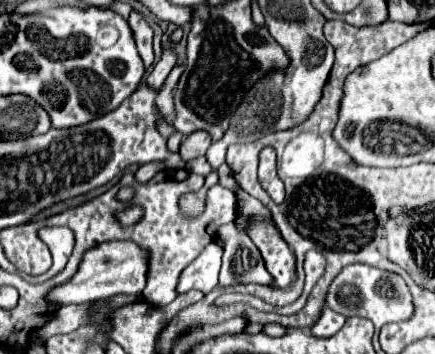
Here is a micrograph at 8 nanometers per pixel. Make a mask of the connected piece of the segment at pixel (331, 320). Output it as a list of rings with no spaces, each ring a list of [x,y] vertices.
[[[324,306],[322,312],[320,312],[320,318],[312,326],[312,334],[318,336],[318,338],[330,338],[332,334],[336,334],[344,326],[344,322],[346,322],[346,318],[342,314]]]

